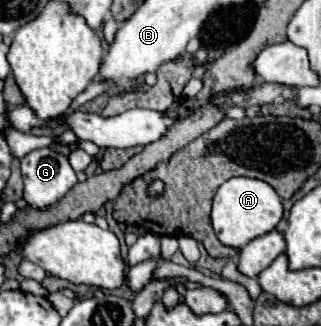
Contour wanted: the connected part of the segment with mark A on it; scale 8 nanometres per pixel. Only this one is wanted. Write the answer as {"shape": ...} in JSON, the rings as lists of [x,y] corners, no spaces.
{"shape":[[[230,178],[226,180],[216,196],[214,196],[214,204],[212,204],[212,226],[214,232],[218,236],[218,240],[224,246],[230,248],[242,248],[244,244],[248,244],[250,240],[268,234],[276,228],[276,224],[282,218],[282,202],[280,196],[276,194],[276,190],[256,178]]]}

